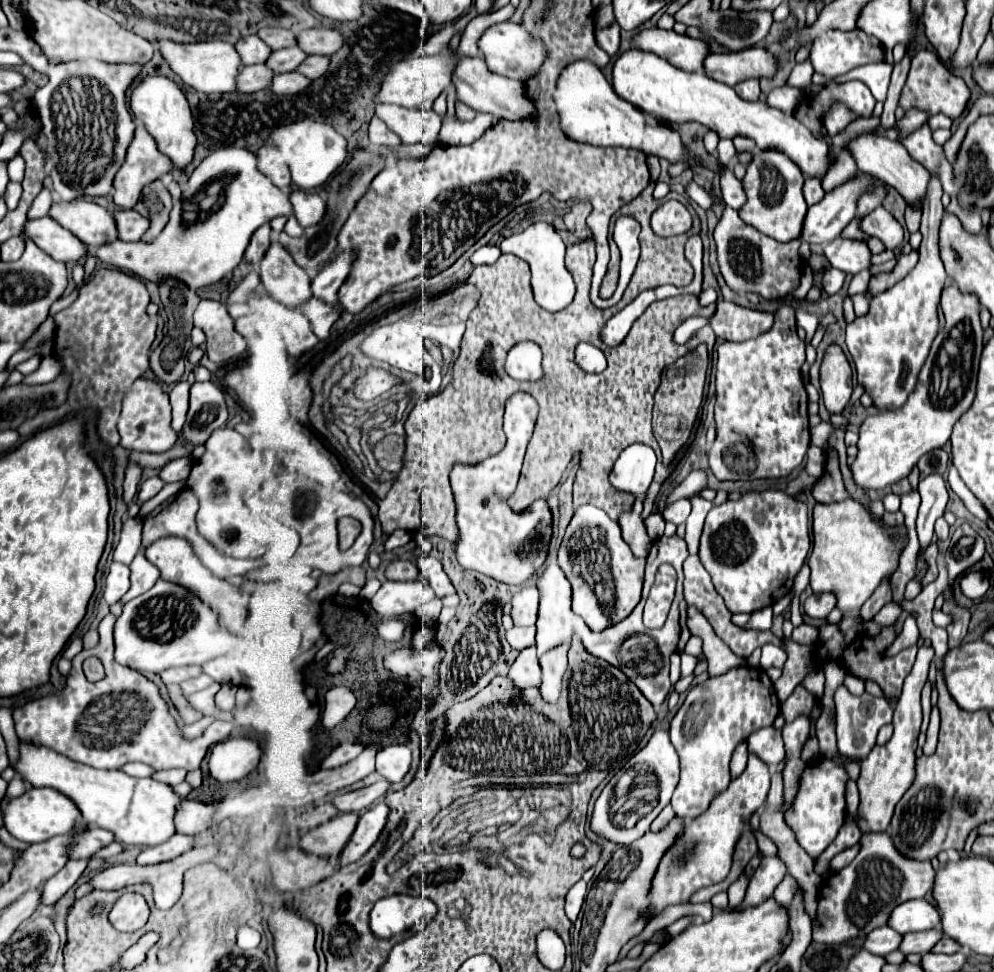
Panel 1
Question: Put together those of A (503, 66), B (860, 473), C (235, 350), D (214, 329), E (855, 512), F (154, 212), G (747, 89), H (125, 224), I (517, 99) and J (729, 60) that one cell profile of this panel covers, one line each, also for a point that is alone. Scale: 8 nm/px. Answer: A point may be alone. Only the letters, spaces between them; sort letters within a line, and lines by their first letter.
A
B
C D
E
F
G
H
I
J

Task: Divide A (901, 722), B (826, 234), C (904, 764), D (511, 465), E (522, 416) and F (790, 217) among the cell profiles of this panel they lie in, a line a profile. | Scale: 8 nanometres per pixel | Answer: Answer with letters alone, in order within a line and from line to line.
A C
B
D E
F

